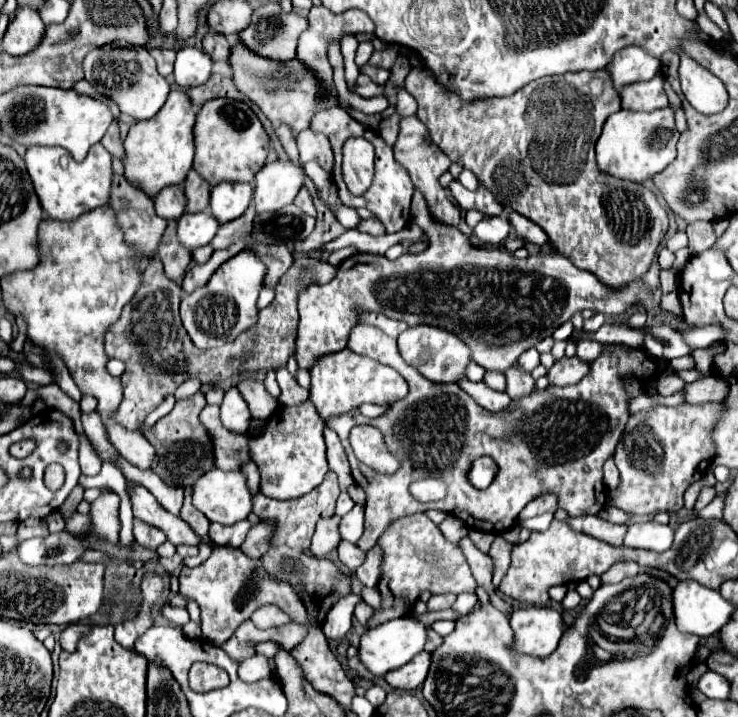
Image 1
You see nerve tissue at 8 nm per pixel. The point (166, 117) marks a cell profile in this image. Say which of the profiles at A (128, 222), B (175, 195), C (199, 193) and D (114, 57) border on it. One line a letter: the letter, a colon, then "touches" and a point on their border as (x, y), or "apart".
A: touches (138, 186)
B: touches (167, 185)
C: touches (186, 175)
D: touches (158, 111)

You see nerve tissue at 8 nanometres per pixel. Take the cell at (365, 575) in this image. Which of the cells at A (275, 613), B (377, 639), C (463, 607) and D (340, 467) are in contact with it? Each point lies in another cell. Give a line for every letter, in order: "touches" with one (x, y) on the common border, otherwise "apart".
A: apart
B: apart
C: apart
D: apart

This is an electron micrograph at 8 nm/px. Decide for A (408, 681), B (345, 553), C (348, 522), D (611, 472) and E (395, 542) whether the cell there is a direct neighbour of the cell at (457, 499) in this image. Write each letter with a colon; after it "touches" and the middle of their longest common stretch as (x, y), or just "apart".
A: apart
B: touches (360, 547)
C: touches (363, 523)
D: touches (602, 474)
E: touches (394, 519)

